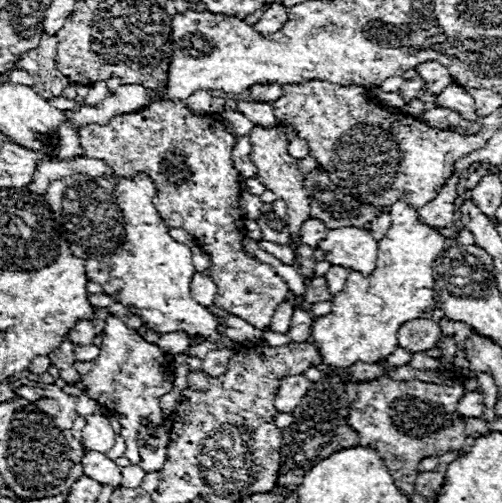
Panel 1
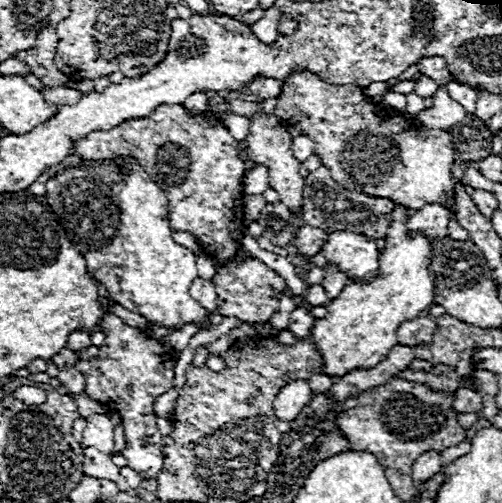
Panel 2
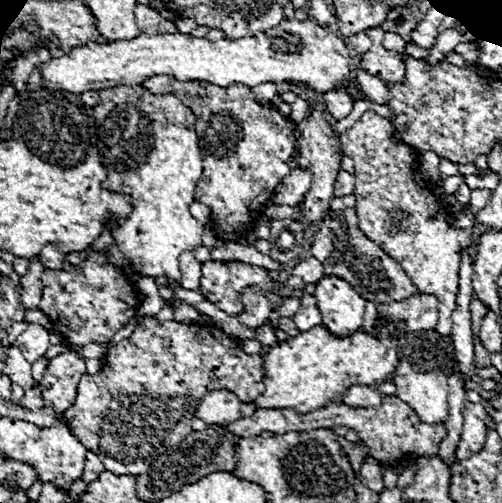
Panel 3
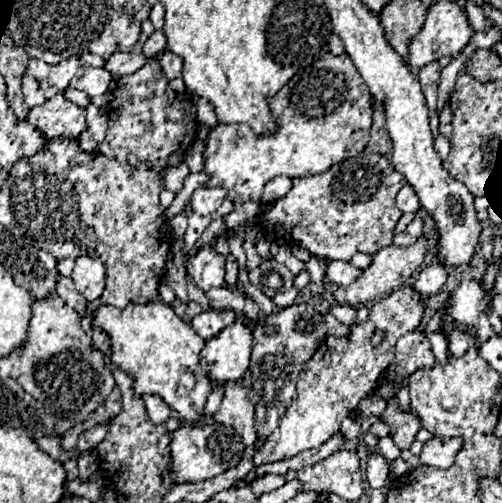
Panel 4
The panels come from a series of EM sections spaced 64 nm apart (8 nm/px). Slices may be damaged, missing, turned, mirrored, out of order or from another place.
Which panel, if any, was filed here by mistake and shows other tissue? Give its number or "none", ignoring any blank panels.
none

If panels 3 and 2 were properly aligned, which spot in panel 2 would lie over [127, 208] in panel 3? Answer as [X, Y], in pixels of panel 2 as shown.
[121, 269]

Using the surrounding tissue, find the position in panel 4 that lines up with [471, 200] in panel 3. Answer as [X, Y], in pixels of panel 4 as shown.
[378, 439]

